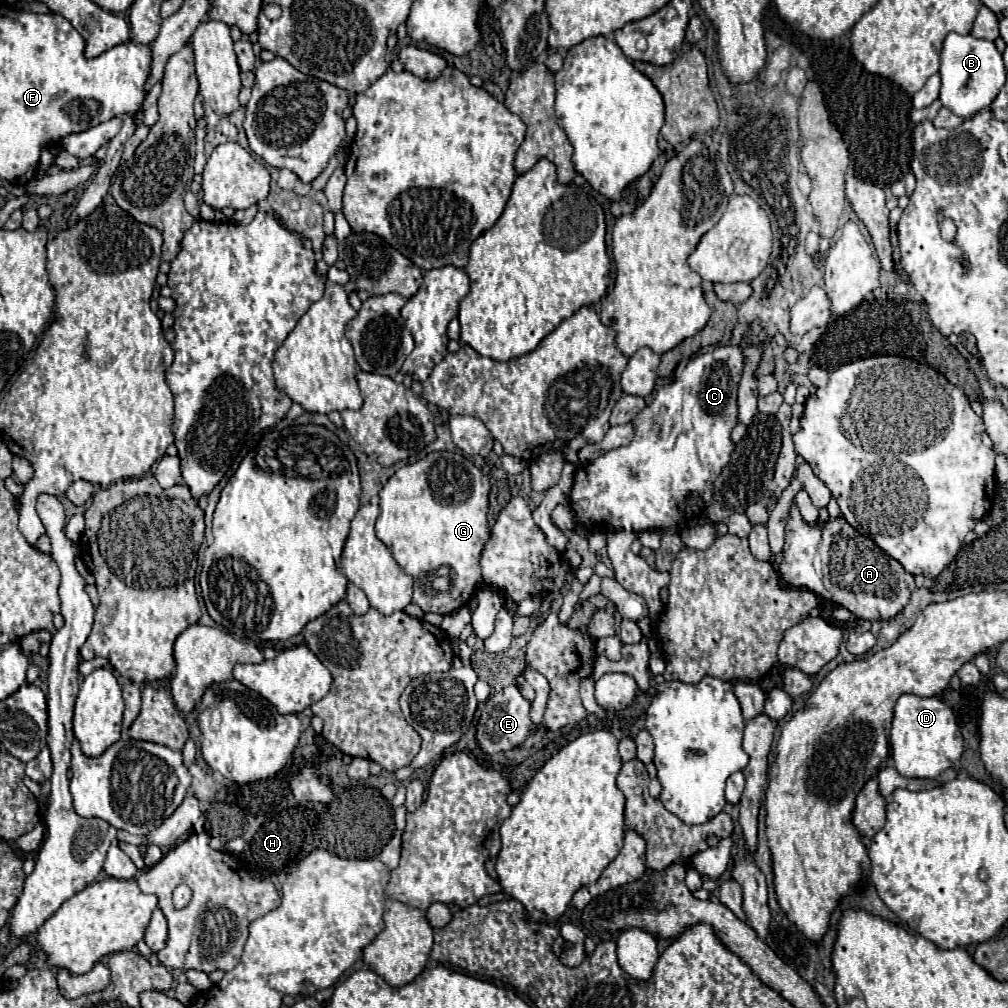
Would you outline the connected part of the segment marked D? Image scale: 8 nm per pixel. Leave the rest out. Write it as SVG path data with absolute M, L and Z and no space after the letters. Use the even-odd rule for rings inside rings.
M902 694L894 708L890 748L892 748L894 768L902 776L936 778L940 772L948 770L950 764L954 764L962 756L962 734L958 730L952 710L940 698Z

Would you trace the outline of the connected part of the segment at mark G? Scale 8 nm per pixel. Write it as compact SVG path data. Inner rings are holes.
M430 452L414 464L406 464L394 472L394 476L380 490L380 516L376 520L376 536L392 552L398 566L414 578L412 602L424 612L450 614L462 608L476 586L480 576L480 552L488 540L488 494L490 476L464 454Z

